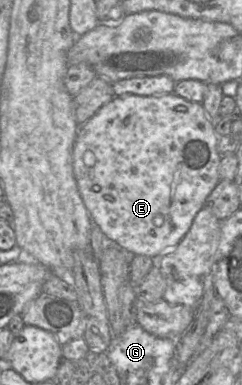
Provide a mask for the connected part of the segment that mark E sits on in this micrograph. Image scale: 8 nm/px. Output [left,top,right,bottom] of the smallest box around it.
[73,93,222,258]

